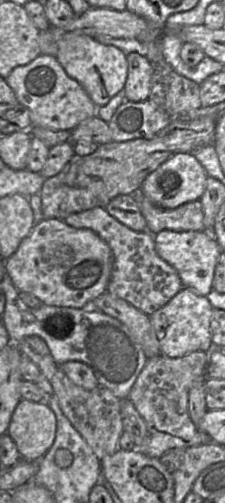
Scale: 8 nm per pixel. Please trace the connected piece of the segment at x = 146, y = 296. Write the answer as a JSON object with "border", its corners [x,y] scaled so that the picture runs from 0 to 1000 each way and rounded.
{"border":[[[458,412],[320,423],[284,441],[329,453],[400,455],[480,485],[498,503],[498,529],[471,581],[564,598],[649,626],[729,608],[818,573],[787,539],[698,505],[684,467],[667,461],[604,461],[569,453]]]}

